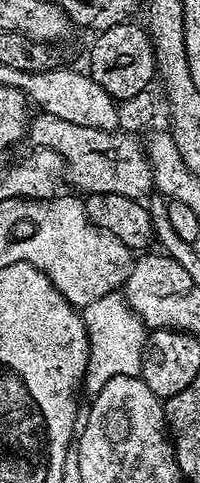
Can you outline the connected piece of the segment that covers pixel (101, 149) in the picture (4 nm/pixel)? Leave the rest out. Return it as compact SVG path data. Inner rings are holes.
M42 112L36 113L36 115L36 118L34 115L29 126L29 139L31 138L32 147L57 152L63 159L69 178L71 174L72 180L83 189L83 192L87 194L117 192L119 196L129 196L140 200L146 199L152 193L154 176L150 160L144 150L144 143L134 133L114 132L115 134L110 134L107 130L98 130L95 126L86 126L88 123L83 120L65 120L56 114Z

